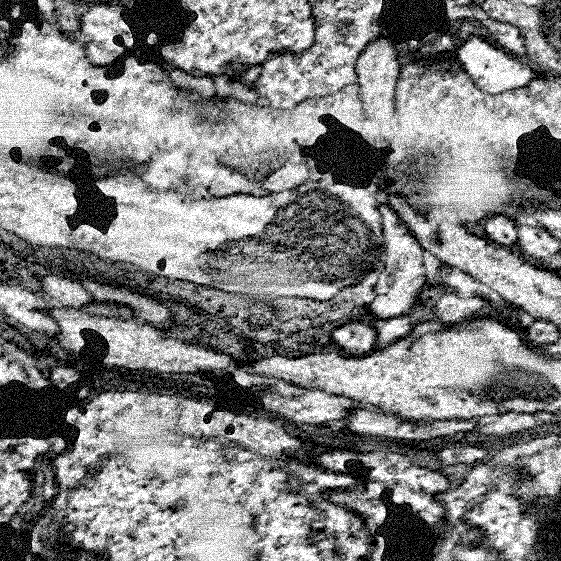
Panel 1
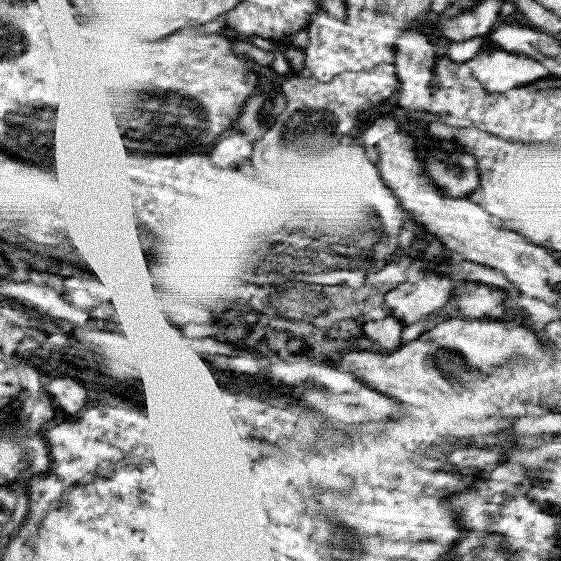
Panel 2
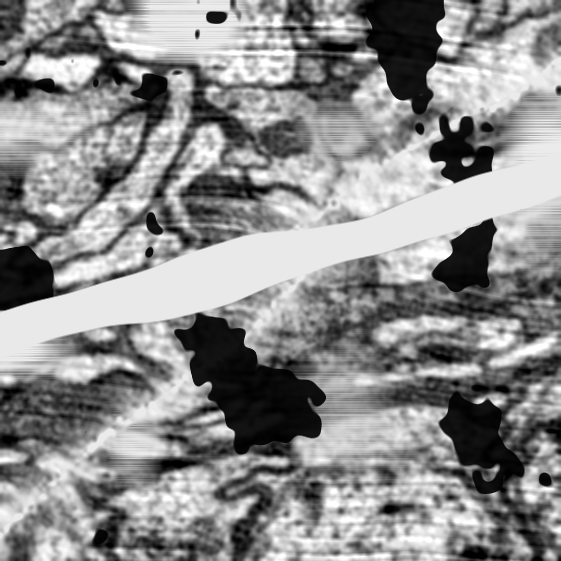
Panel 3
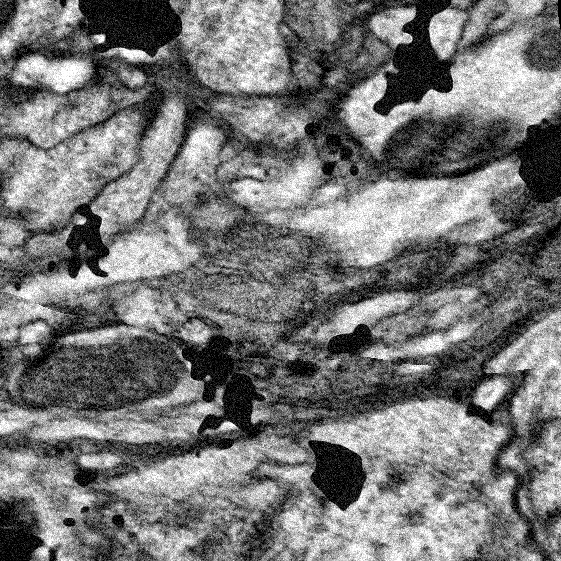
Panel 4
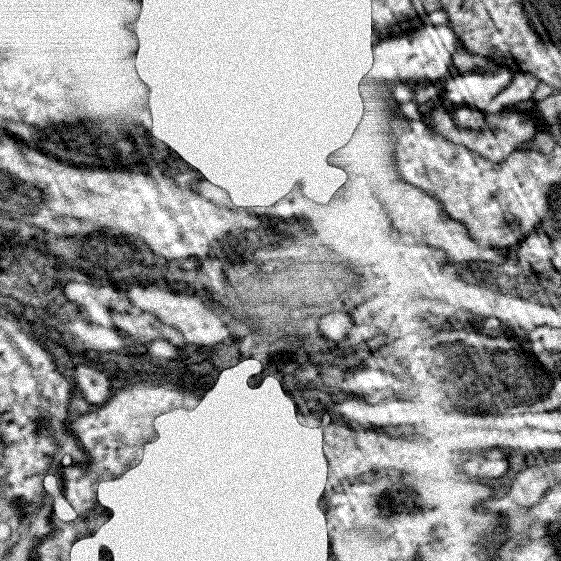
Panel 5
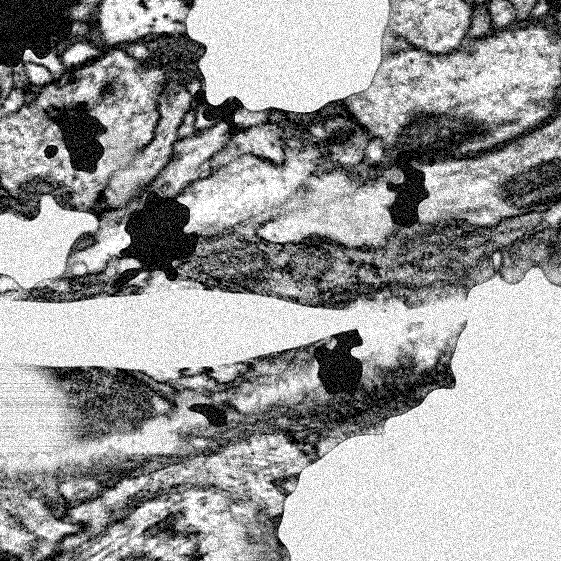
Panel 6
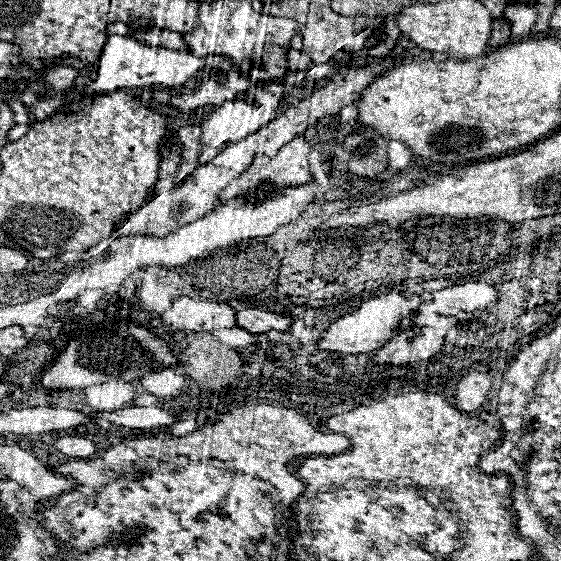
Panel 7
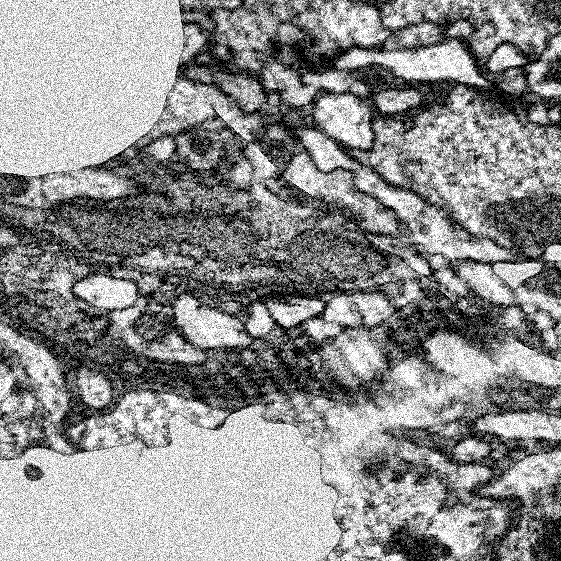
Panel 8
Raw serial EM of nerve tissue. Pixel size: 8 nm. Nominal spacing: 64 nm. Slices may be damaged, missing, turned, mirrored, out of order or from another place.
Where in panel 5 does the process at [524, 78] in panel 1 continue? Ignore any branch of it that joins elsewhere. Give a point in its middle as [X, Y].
[475, 90]

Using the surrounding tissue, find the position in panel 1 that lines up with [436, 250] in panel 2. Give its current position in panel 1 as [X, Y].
[410, 253]

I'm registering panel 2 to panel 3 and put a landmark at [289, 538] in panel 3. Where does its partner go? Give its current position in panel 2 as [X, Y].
[284, 530]

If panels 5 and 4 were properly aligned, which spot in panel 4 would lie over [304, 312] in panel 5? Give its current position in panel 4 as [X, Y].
[233, 318]

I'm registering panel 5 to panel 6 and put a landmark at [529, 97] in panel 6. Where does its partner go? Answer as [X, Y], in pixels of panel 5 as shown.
[19, 104]

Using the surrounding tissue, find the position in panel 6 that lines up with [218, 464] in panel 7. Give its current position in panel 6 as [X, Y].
[216, 484]

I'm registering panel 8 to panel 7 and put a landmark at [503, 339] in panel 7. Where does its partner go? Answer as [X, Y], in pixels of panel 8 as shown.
[62, 331]

